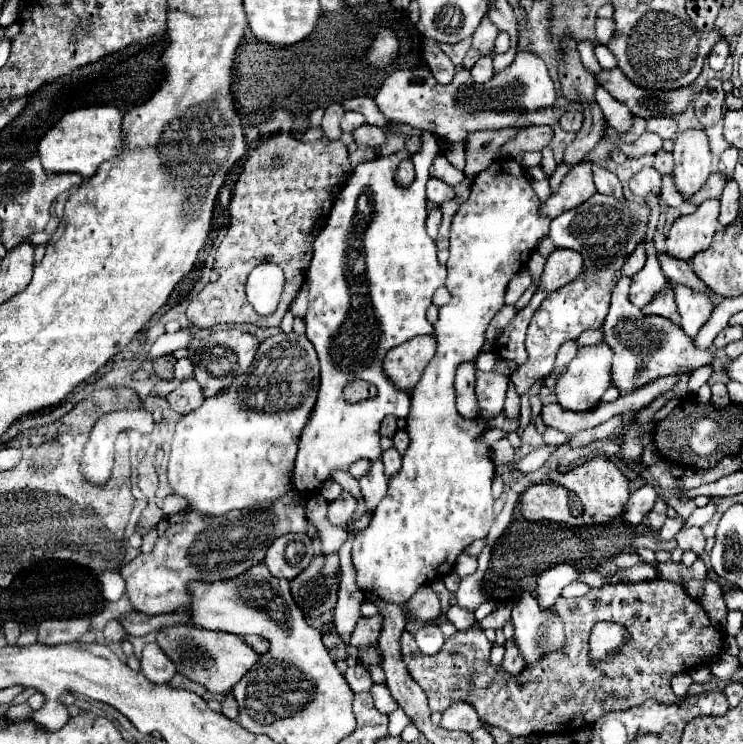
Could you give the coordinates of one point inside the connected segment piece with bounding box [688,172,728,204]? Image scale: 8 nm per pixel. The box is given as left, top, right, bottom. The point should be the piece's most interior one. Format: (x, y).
(713, 188)

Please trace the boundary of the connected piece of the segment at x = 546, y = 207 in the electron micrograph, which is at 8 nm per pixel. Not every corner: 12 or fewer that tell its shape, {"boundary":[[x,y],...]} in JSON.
{"boundary":[[590,162],[572,168],[540,214],[556,218],[596,192]]}

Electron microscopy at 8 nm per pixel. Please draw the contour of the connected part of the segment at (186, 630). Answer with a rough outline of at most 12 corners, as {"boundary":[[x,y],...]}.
{"boundary":[[194,626],[158,630],[188,680],[228,694],[256,664],[242,636]]}

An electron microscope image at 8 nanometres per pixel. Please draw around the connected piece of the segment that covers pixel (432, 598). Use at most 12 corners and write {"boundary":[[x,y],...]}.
{"boundary":[[422,586],[406,604],[418,622],[440,614],[438,596]]}

